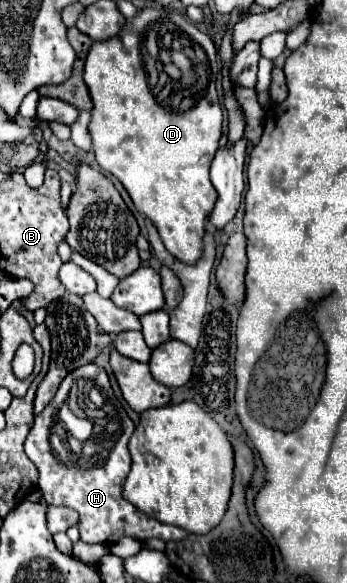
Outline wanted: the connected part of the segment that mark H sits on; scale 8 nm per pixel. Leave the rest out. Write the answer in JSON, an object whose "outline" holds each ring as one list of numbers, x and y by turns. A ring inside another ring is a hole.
{"outline":[[94,362,86,364,86,366,80,366,76,370,72,370,60,384,56,396,52,398,52,402,44,408,38,416,35,416,34,426,31,427,30,432,24,442,24,451,26,455,38,468,40,472,40,480,38,480,38,488,42,490,44,494,44,500,46,504,54,504,54,506,68,506,68,508,74,508,78,514,80,514,80,524,78,524,78,530,80,530,80,540,84,542,100,542,100,544,116,544,118,538,124,538,124,536,130,536,134,540,148,540,148,538,160,538,164,542,170,542,170,540,184,540,188,536,186,530,178,528,178,526,170,526,170,524,162,524,150,516,146,516,144,512,136,510,128,500,122,498,122,486,124,486,124,480,130,472,130,452,128,452,128,440,132,436,132,430,134,430,134,424,130,418,126,418,126,426,122,428,122,434,114,447,110,450,110,458,106,460,106,466,98,466,94,470,70,470,70,466,66,466,52,450,50,446,51,428,54,424,54,415,60,404,68,398,68,392,72,388,72,384,80,378,86,378,86,380,94,380,94,384,98,388,102,388,108,398,116,398,110,386,110,380,108,380,108,372,102,368,102,366,96,366]]}

